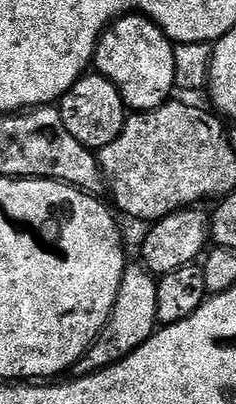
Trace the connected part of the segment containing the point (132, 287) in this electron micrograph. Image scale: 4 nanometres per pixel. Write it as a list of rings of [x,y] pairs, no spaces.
[[[130,262],[126,266],[111,317],[97,340],[90,345],[89,352],[77,362],[75,371],[78,376],[93,375],[113,363],[123,361],[132,351],[139,349],[139,345],[146,343],[153,336],[154,331],[158,330],[155,309],[157,297],[159,297],[157,281],[158,276],[152,275],[140,262]]]

